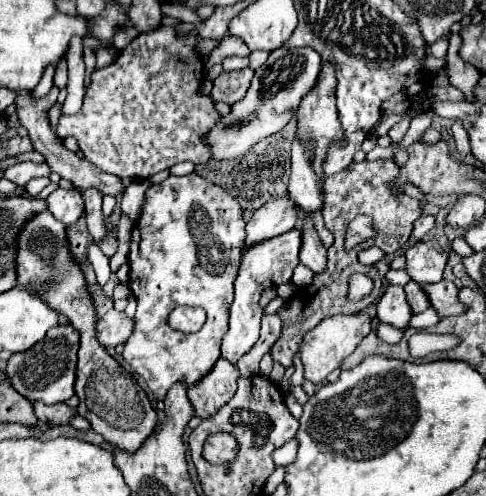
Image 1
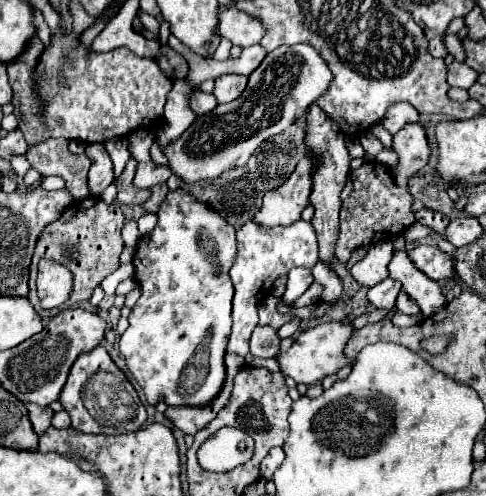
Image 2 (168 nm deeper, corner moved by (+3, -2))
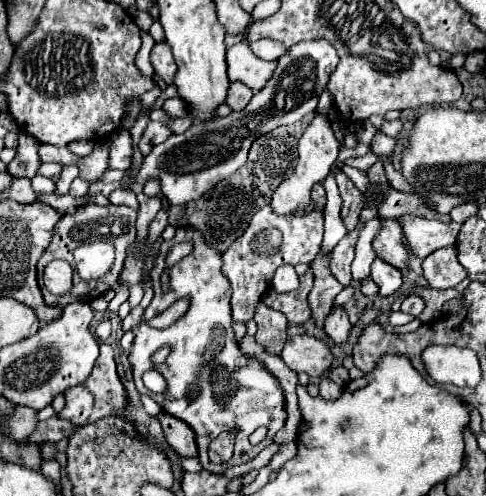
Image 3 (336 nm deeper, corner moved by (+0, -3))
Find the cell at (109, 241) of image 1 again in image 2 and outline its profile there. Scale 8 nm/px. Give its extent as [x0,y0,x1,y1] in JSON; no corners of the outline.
[28,198,124,318]

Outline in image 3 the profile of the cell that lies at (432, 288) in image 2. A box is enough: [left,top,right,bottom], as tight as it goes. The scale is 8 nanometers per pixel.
[373,219,409,269]

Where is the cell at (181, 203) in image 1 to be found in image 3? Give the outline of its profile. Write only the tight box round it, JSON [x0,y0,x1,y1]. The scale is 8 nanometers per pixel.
[129,227,287,473]

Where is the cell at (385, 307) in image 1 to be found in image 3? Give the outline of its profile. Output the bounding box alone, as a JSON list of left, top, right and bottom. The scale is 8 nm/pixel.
[371,257,403,297]

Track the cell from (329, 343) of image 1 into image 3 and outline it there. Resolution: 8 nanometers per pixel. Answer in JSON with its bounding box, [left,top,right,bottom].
[281,335,333,379]

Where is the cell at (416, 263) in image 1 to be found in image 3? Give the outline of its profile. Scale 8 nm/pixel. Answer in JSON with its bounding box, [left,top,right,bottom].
[423,247,467,289]

